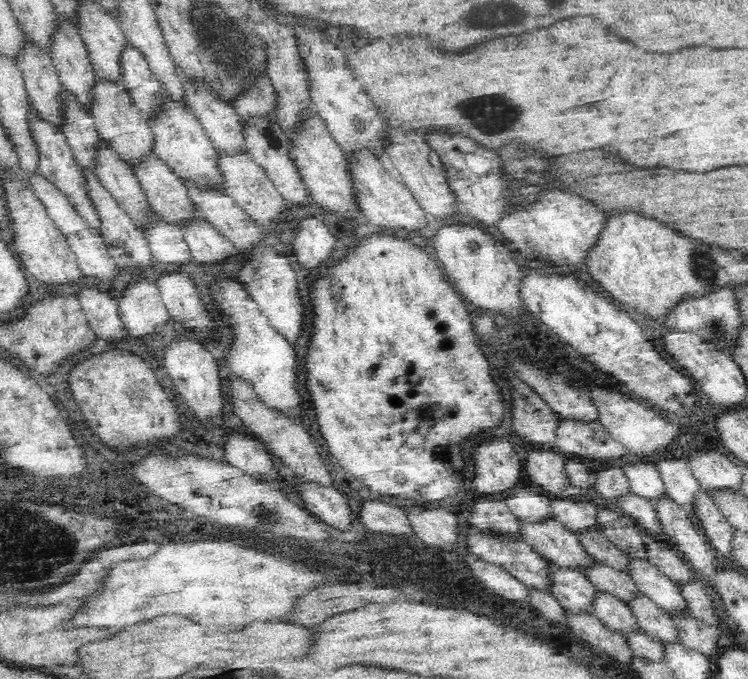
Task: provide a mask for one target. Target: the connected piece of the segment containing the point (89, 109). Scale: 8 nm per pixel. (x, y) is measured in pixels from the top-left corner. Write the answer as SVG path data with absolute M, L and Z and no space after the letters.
M60 22L59 29L56 31L54 37L53 51L50 55L66 94L78 103L78 107L80 107L88 117L93 118L95 112L93 103L95 97L94 91L98 80L89 59L86 43L81 37L80 31L76 29L74 25Z

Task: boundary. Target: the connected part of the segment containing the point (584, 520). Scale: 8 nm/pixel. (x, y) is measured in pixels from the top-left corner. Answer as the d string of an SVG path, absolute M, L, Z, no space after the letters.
M552 498L551 503L555 519L579 537L588 531L598 531L600 512L592 504L588 504L586 499L562 501Z

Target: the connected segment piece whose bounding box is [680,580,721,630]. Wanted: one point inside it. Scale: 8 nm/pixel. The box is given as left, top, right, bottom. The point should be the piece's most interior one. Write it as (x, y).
(701, 608)

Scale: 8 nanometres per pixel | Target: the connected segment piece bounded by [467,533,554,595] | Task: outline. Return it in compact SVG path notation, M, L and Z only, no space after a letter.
M470 533L467 536L467 548L468 552L474 553L480 560L504 567L512 576L525 584L530 591L552 595L554 565L539 552L536 552L528 543L524 541L510 541L508 543L500 537L488 538L486 535Z

